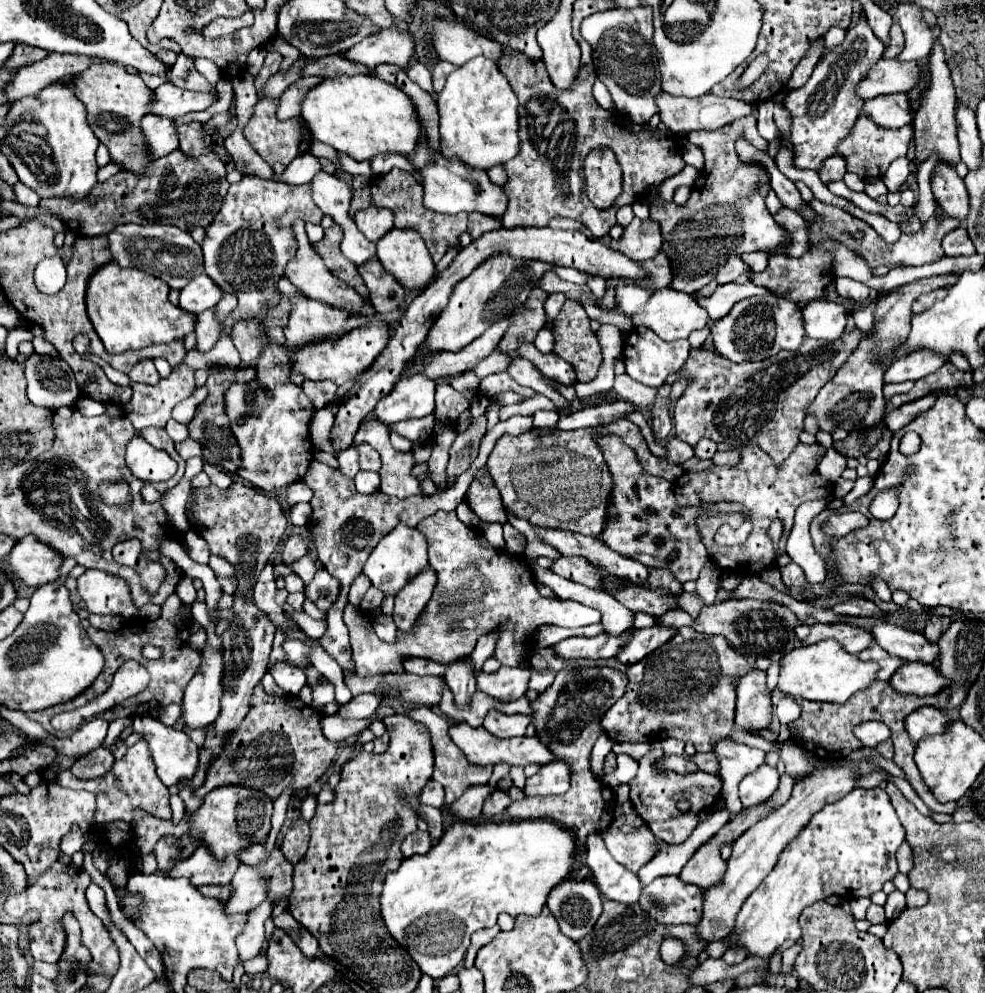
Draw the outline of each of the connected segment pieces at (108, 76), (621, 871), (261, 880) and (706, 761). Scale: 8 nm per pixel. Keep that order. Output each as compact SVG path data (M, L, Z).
M99 59L75 79L75 95L87 107L89 127L97 139L107 145L111 161L121 165L123 171L143 175L145 167L153 161L149 147L141 133L141 119L149 113L153 103L153 89L149 89L139 75L131 75L123 65L101 63Z
M589 833L587 837L587 865L591 867L593 879L603 897L625 905L633 905L639 901L639 877L611 857L601 833Z
M239 865L231 885L233 893L227 901L227 911L239 911L239 913L249 913L253 911L259 903L267 899L267 877L255 871L251 865Z
M713 751L707 753L696 753L694 756L689 757L689 760L694 762L699 770L703 772L713 774L719 772L720 766Z

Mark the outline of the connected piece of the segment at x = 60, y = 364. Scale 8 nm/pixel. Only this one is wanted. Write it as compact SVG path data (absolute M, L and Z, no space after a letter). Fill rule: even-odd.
M33 353L23 365L27 377L27 397L33 405L55 411L55 407L73 405L73 401L79 399L75 375L63 359Z

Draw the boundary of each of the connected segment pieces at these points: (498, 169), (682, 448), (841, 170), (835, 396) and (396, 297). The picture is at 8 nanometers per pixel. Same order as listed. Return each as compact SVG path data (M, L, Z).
M496 165L487 171L491 181L499 186L504 186L507 182L507 174L502 165Z
M671 439L669 445L667 445L667 461L669 463L685 463L687 459L691 459L695 453L693 453L693 447L681 439Z
M841 155L829 157L825 161L825 171L819 171L823 183L829 183L829 179L843 179L845 173L847 173L847 161Z
M935 275L935 277L925 277L917 279L913 283L901 285L885 295L881 295L875 301L875 331L863 335L861 343L857 349L849 355L849 359L837 369L837 375L817 393L817 399L809 405L809 413L817 415L819 429L823 431L833 431L835 427L845 427L847 431L853 431L853 427L871 427L873 423L881 423L883 419L883 409L885 409L885 399L883 399L883 375L887 367L881 363L881 357L887 351L895 351L905 343L911 327L911 317L913 317L913 301L921 293L929 293L941 287L951 287L955 285L959 275Z
M377 257L367 259L357 269L371 293L369 301L373 303L377 313L391 313L393 309L397 309L403 303L405 289L399 285L397 279L393 279L391 273L387 273L383 269L383 265L379 263Z

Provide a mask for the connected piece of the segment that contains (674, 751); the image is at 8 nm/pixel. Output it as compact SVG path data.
M661 739L663 743L663 751L665 755L683 755L685 749L685 741L677 739Z

